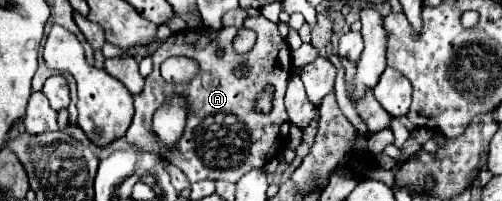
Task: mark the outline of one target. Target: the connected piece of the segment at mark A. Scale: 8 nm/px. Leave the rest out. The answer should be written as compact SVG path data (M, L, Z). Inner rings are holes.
M264 16L246 18L244 26L256 32L256 44L254 48L242 56L236 54L232 48L232 42L238 34L238 28L224 28L218 34L212 34L204 28L196 30L184 30L178 34L172 34L166 42L158 46L154 52L154 70L146 78L144 90L140 96L134 96L134 120L126 132L126 140L134 142L138 146L144 146L146 150L156 148L156 136L150 134L152 114L172 96L172 94L184 94L188 98L188 124L186 130L178 142L176 152L170 156L172 164L178 166L190 182L200 180L226 180L226 182L238 182L248 170L264 168L266 162L276 158L280 150L286 146L290 132L290 120L284 108L284 94L288 80L292 76L292 52L288 42L278 32L278 26ZM224 48L224 56L218 56L216 50ZM170 56L186 56L198 62L200 70L198 74L184 84L168 84L160 76L160 64ZM238 64L246 64L248 70L244 76L236 76L234 68ZM274 84L274 106L270 114L260 114L254 108L256 96L264 90L264 86Z

